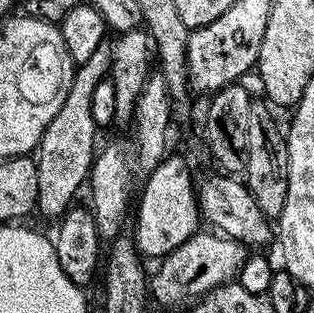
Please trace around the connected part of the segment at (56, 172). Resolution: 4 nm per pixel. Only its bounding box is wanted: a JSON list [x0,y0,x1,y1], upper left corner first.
[36,40,113,219]

